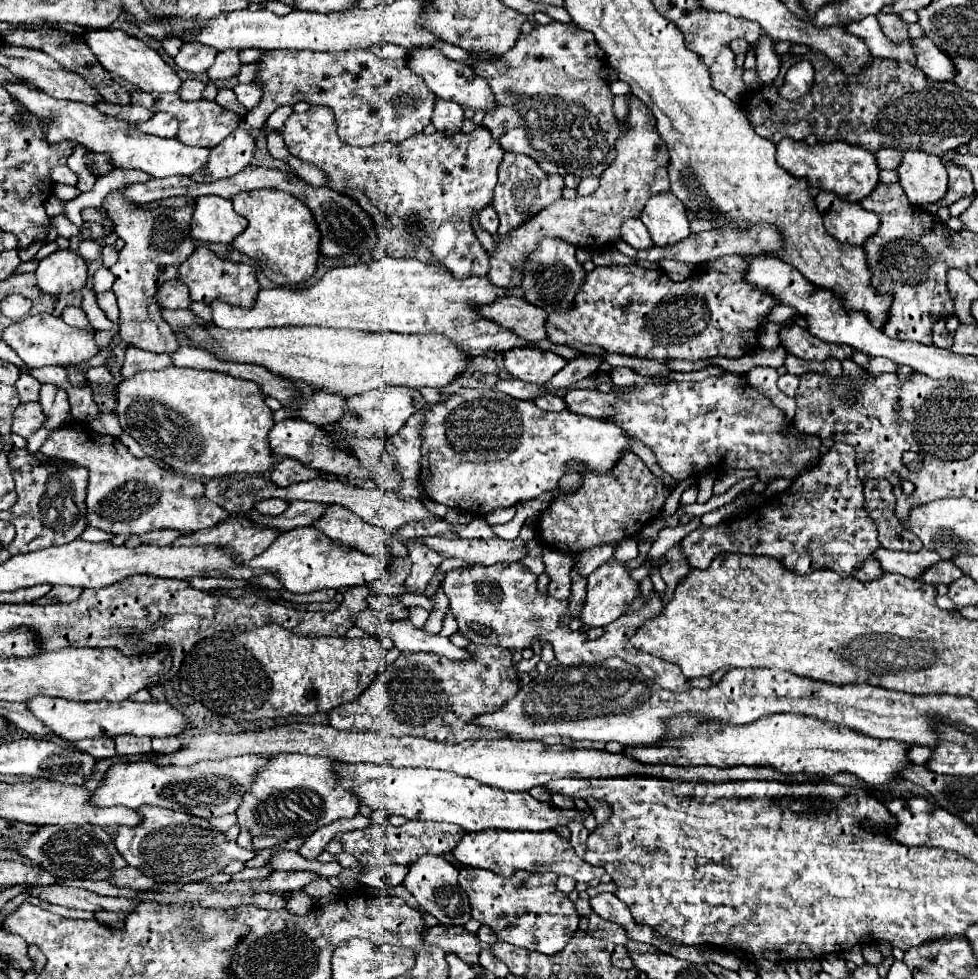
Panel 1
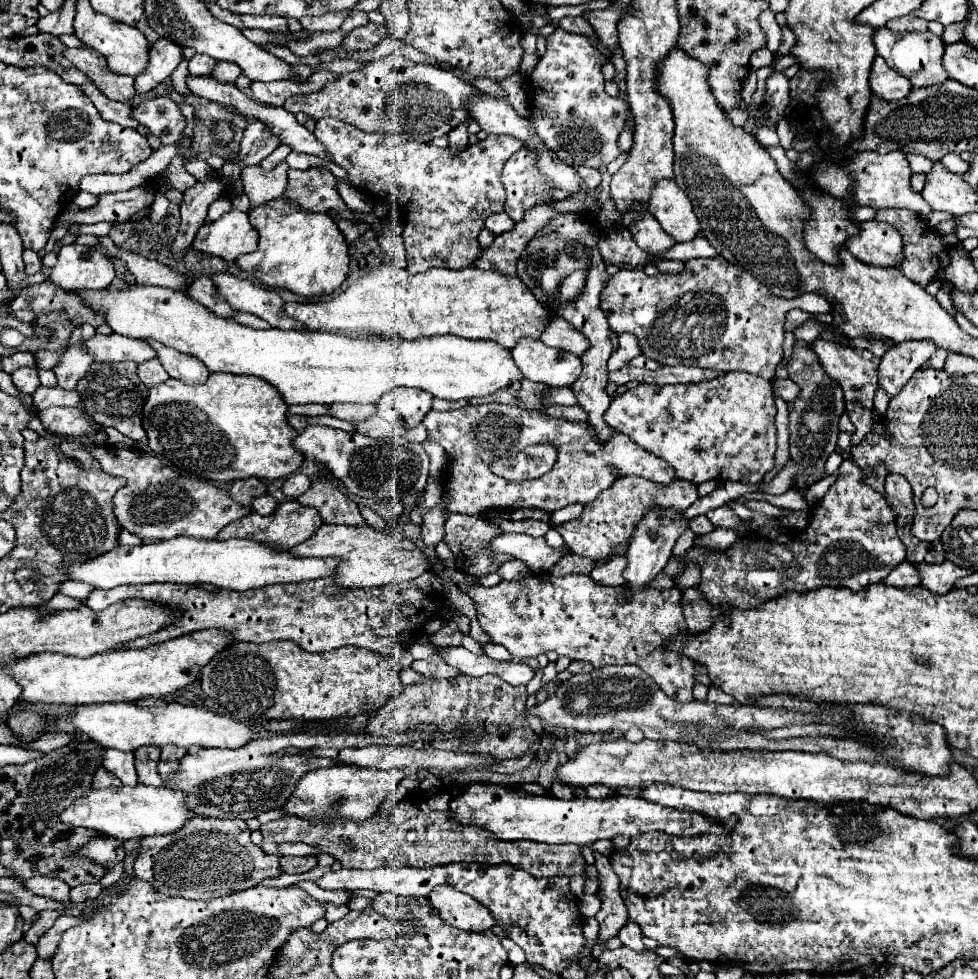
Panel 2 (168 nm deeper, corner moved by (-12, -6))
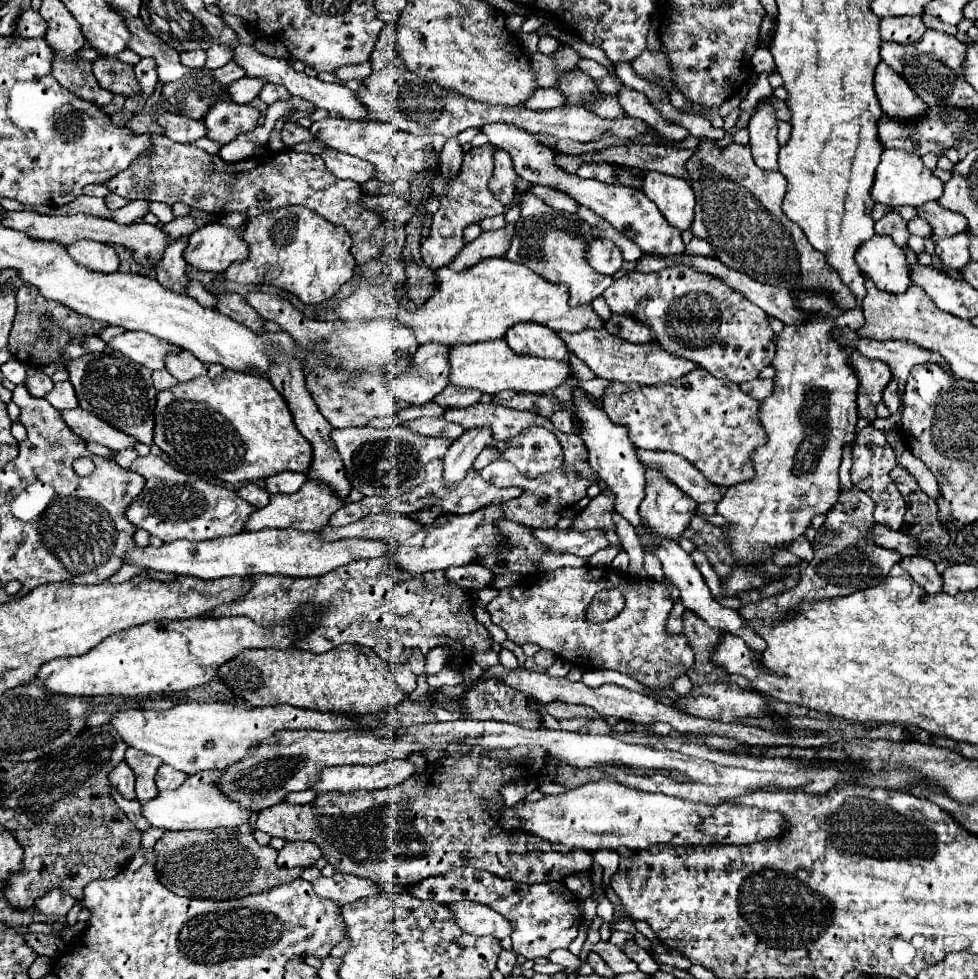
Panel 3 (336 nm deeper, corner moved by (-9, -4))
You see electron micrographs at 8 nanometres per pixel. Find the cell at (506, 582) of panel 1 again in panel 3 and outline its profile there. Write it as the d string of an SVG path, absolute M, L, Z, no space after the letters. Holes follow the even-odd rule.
M591 565L541 573L527 585L501 589L499 597L487 605L491 621L501 625L513 643L535 643L583 669L617 669L647 687L671 687L673 679L685 675L693 665L687 639L665 631L671 609L673 599L663 583ZM611 587L625 595L627 605L623 611L603 623L587 621L585 611L595 593Z

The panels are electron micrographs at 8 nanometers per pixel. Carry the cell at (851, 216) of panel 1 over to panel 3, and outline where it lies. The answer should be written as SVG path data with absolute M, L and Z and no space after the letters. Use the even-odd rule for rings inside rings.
M875 235L867 243L863 243L863 247L855 255L855 261L881 291L903 293L911 285L905 253L889 237Z

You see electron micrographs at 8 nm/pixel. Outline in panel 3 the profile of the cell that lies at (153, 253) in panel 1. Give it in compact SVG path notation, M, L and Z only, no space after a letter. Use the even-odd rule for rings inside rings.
M181 351L179 355L167 357L167 371L179 381L191 381L199 375L217 377L225 367L217 367L217 363L201 363L191 351Z

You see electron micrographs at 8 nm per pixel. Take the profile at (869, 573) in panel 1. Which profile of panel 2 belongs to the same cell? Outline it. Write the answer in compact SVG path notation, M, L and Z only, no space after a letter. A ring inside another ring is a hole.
M902 561L900 565L896 565L888 573L888 577L884 579L884 583L888 587L914 587L914 585L920 585L920 577L918 577L918 571L914 569L912 563Z

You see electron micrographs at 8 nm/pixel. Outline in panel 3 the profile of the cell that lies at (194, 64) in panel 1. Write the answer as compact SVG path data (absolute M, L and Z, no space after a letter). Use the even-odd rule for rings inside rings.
M185 51L185 53L181 53L181 63L185 63L185 67L189 67L189 69L203 67L205 65L205 51Z

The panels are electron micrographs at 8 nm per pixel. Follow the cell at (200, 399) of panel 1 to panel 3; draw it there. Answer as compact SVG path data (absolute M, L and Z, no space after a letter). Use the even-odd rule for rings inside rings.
M223 371L219 377L197 377L157 395L155 445L185 473L205 481L243 483L273 473L307 473L313 447L297 431L283 395L259 375Z

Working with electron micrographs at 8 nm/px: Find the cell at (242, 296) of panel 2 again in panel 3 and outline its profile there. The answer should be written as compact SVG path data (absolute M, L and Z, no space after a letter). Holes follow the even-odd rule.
M249 293L245 299L263 319L277 321L281 325L281 329L285 329L289 335L293 335L293 339L297 339L297 343L301 343L301 347L309 347L309 351L321 351L321 355L333 355L333 359L341 359L341 363L345 363L345 371L329 371L329 367L317 367L317 371L309 371L309 375L305 375L307 391L311 393L311 397L317 403L323 417L335 429L365 427L375 417L389 417L389 415L395 415L401 409L409 407L409 403L405 403L405 401L397 403L395 395L391 393L389 381L385 379L385 371L381 371L381 367L385 367L385 363L393 363L393 359L399 359L401 355L413 355L417 351L417 341L415 341L413 331L407 325L403 325L401 321L371 319L371 321L329 321L327 323L327 321L315 321L315 319L305 317L281 295Z

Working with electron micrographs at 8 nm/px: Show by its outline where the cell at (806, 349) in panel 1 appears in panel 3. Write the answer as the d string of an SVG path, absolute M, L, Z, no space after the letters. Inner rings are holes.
M857 351L851 357L851 365L861 381L859 399L857 399L859 417L873 421L877 418L875 405L881 401L883 389L889 385L893 375L889 371L889 365L885 365L885 361L875 361L875 359L863 357Z

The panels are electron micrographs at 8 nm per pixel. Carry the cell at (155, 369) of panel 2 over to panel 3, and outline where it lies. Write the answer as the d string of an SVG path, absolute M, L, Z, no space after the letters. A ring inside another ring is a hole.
M163 369L163 371L153 371L153 383L159 387L159 391L165 391L175 387L179 381L167 369Z

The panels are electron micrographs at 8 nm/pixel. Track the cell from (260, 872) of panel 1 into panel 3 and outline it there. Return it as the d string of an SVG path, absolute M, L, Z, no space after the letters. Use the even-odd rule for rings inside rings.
M335 873L333 877L319 877L313 881L313 889L317 895L327 897L339 905L347 905L357 899L383 893L377 883L347 873Z

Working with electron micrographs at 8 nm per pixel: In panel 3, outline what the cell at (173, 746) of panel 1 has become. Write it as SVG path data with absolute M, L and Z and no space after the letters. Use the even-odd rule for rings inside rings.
M161 765L157 775L155 775L155 783L157 783L157 789L163 791L163 789L177 789L189 775L183 773L183 771L177 771L169 765Z

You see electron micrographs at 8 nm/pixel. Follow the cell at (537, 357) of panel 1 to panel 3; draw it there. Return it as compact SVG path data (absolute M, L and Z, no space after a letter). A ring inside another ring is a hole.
M515 323L505 333L505 341L517 355L537 355L557 361L569 359L563 339L539 323Z

